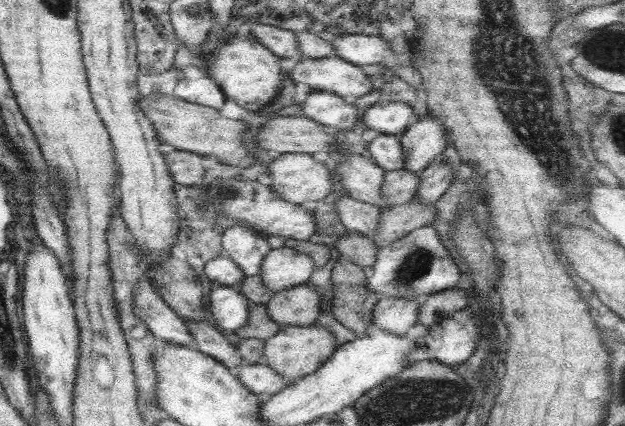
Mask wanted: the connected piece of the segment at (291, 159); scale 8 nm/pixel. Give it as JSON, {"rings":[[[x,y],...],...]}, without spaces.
{"rings":[[[281,154],[267,166],[267,175],[270,177],[269,187],[278,198],[298,205],[324,198],[336,180],[331,167],[314,162],[308,154]]]}

